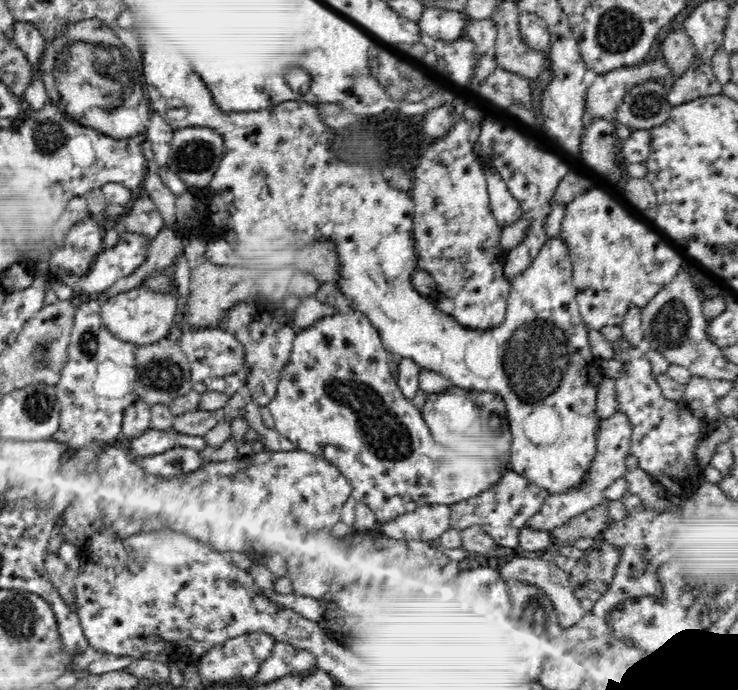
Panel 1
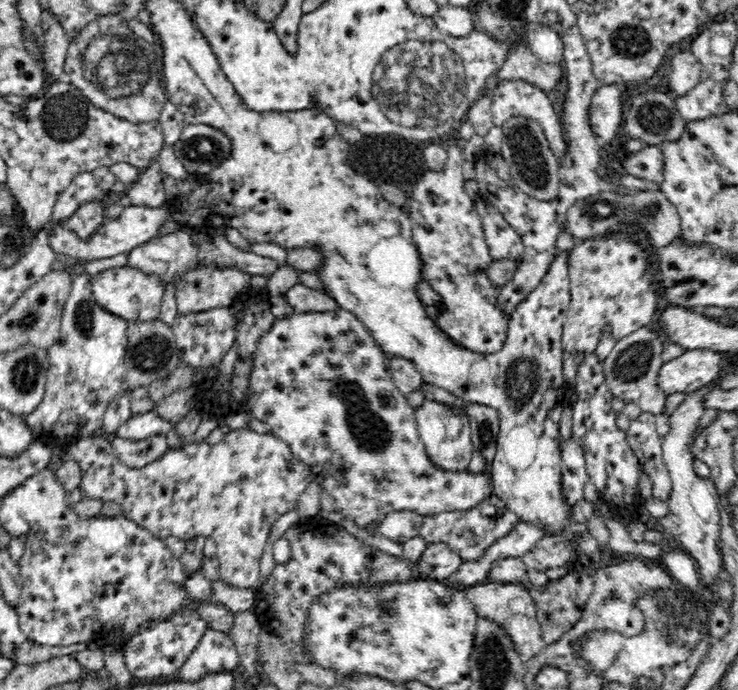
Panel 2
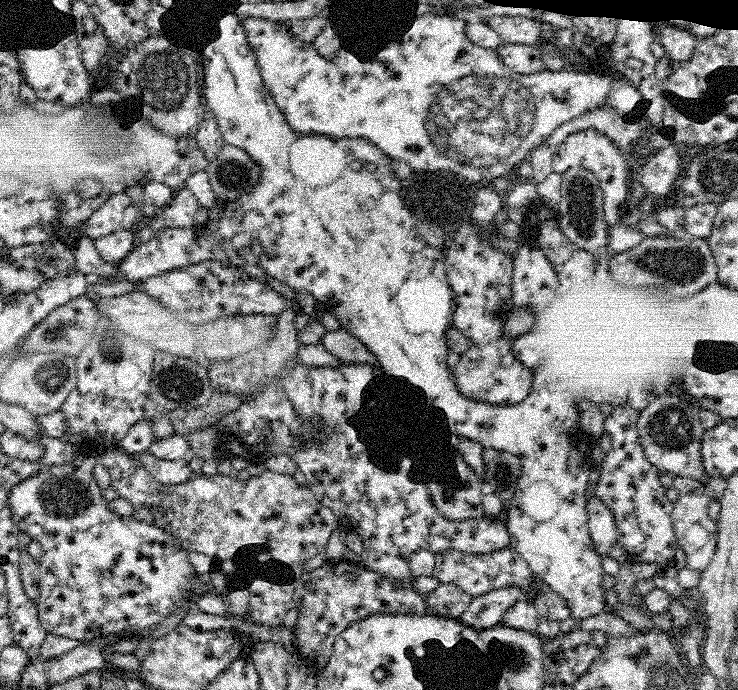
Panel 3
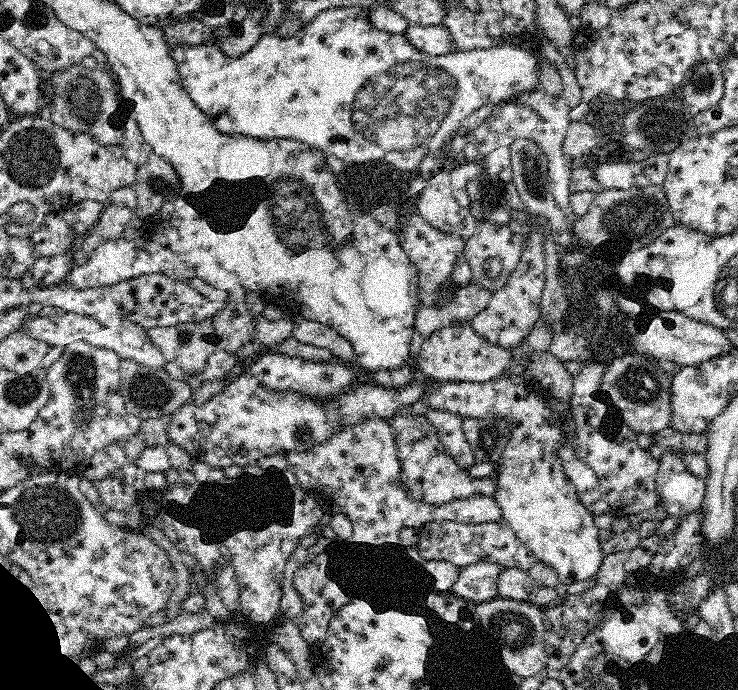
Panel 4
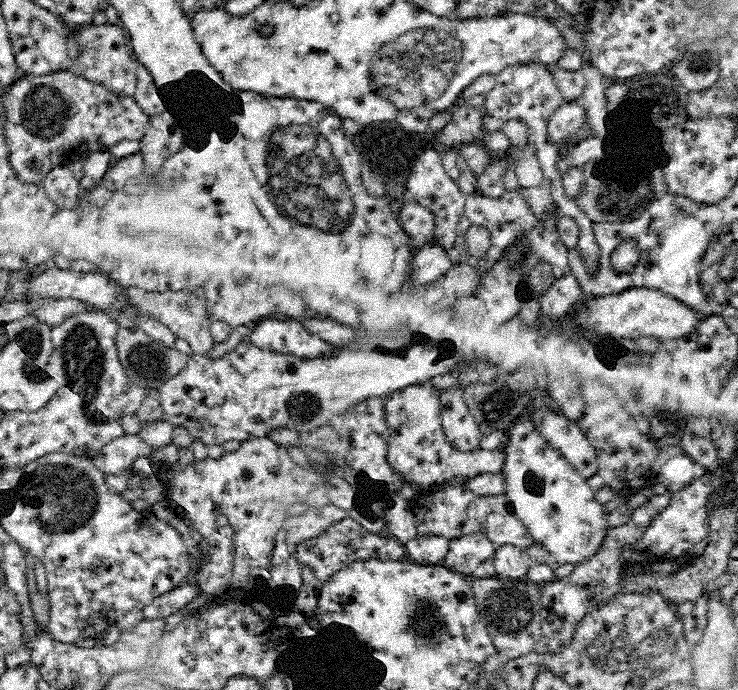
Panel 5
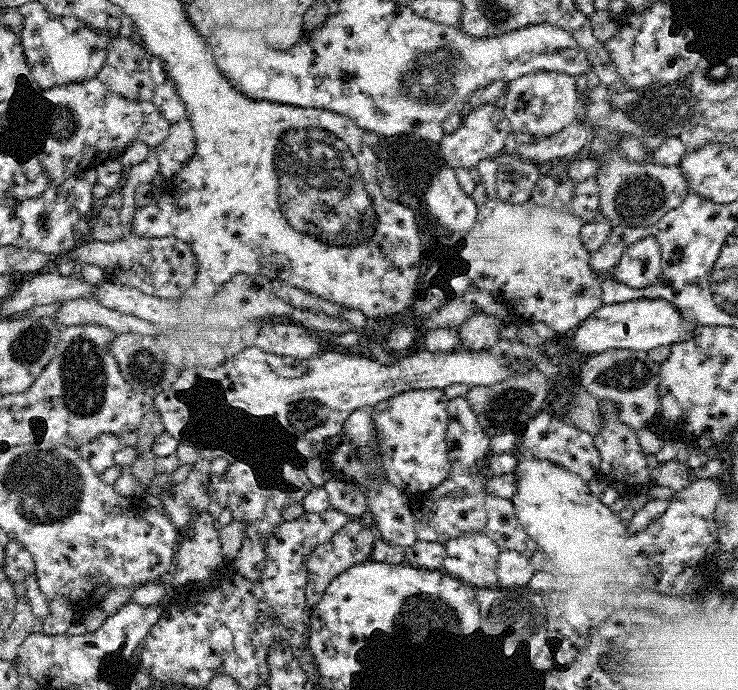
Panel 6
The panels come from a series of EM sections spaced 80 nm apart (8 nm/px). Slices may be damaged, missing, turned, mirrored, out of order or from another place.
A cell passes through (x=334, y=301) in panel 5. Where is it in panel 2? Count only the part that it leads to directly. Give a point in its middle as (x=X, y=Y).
(x=301, y=299)

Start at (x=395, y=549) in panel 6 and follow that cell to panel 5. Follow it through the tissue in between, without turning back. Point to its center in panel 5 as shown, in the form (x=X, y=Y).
(x=343, y=543)

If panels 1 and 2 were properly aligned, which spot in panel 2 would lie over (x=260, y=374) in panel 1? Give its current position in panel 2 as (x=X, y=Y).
(x=240, y=355)

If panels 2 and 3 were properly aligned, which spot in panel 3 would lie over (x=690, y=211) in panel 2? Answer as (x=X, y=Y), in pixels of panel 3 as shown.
(x=726, y=267)

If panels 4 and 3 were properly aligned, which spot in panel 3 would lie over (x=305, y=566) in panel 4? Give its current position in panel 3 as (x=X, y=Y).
(x=316, y=575)

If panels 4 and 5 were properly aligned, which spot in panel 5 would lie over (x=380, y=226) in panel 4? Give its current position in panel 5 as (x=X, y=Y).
(x=370, y=197)

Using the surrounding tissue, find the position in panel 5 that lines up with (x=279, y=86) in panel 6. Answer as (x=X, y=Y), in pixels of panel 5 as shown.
(x=264, y=76)

